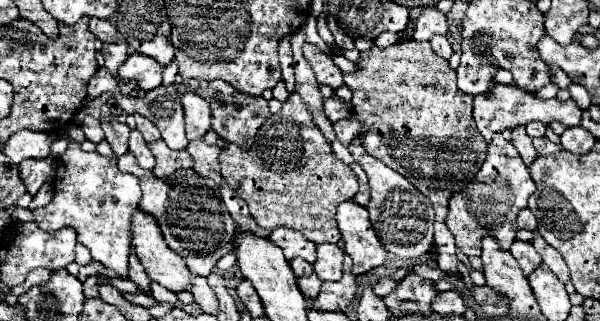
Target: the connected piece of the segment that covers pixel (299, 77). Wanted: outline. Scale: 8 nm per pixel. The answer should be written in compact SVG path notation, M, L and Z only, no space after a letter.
M297 31L291 35L291 47L293 47L293 67L295 67L295 81L297 81L297 93L303 97L309 113L313 115L313 121L319 125L321 133L325 135L325 139L329 143L335 141L335 131L333 131L333 123L329 121L329 117L323 111L323 97L319 93L319 83L313 75L311 65L307 65L305 57L301 55L301 47L303 47L305 39L303 33Z

